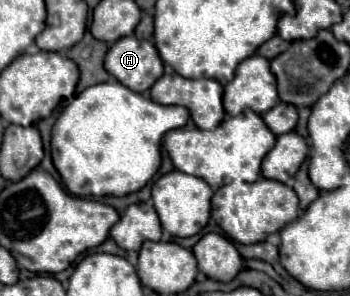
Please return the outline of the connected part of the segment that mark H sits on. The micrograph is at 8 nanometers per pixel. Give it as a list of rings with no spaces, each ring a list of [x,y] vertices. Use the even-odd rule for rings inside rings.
[[[135,36],[117,40],[107,56],[105,56],[105,70],[115,76],[123,86],[127,86],[133,92],[145,92],[153,86],[153,82],[163,74],[163,60],[159,58],[159,52],[151,40],[139,40]]]

